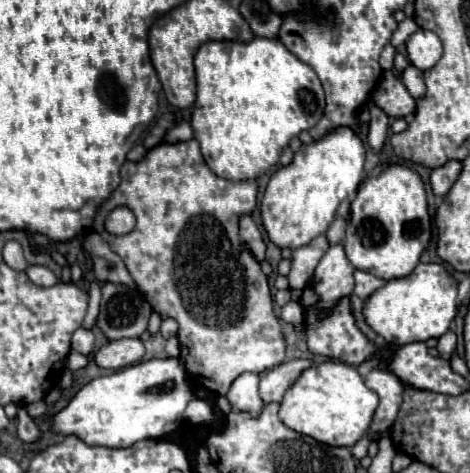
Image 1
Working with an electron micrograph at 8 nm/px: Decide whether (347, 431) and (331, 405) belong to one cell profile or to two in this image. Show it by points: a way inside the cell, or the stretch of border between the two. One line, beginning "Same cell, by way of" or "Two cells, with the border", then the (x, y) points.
Same cell, by way of (349, 415)

